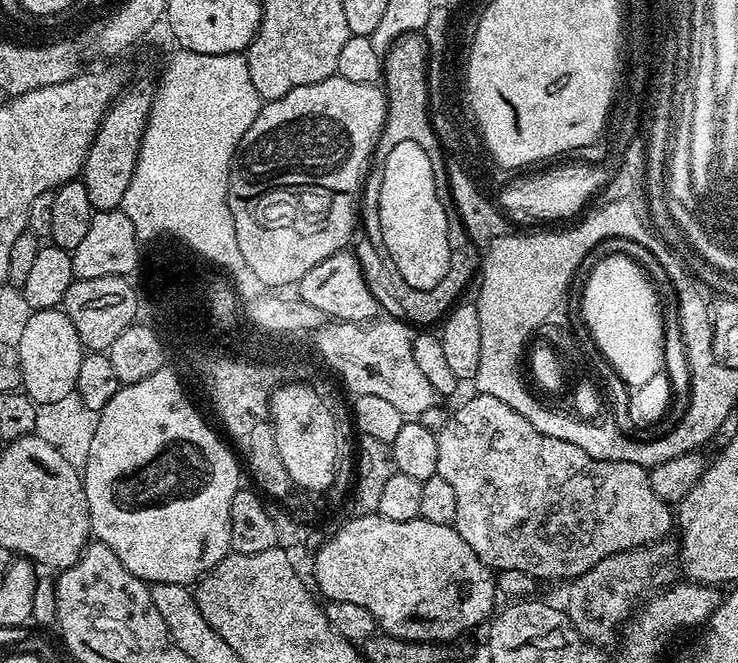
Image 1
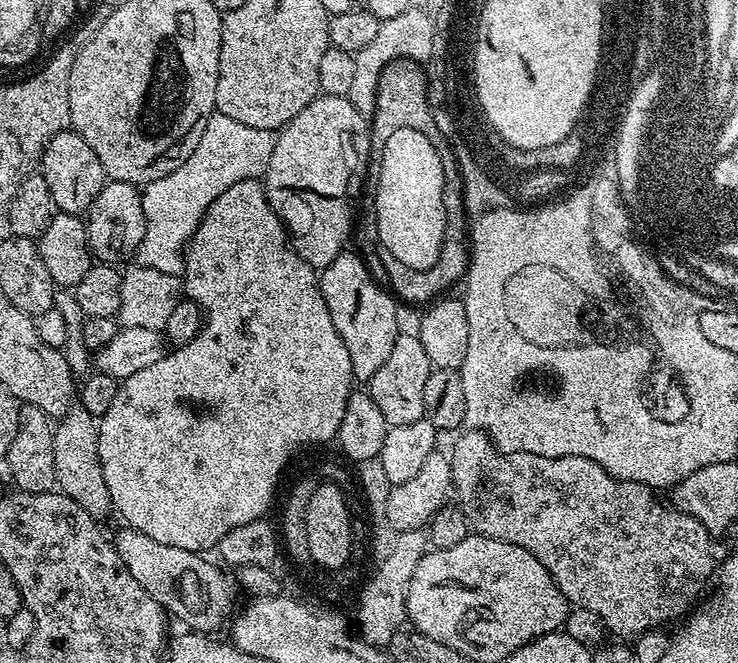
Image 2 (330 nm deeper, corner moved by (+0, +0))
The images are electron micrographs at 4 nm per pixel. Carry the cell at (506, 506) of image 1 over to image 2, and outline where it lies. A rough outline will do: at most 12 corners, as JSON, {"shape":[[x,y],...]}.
{"shape":[[464,430],[471,531],[613,637],[679,621],[713,535],[648,485]]}

